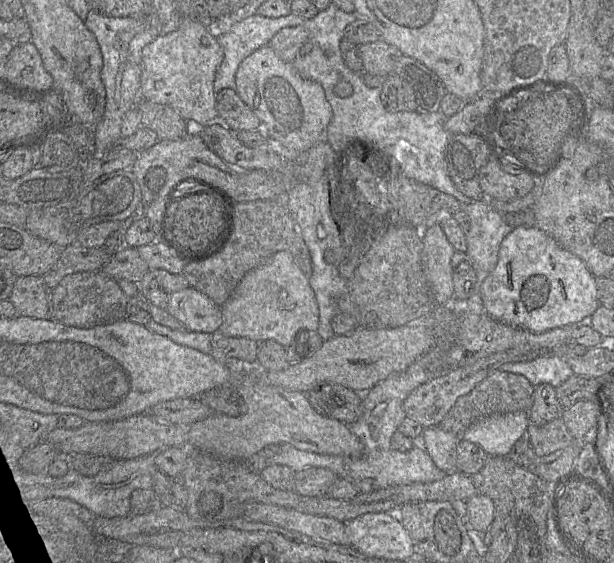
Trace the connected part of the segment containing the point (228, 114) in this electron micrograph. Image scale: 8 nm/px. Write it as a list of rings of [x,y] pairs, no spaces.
[[[226,88],[218,92],[216,109],[219,120],[231,131],[261,130],[261,121],[235,90]]]

